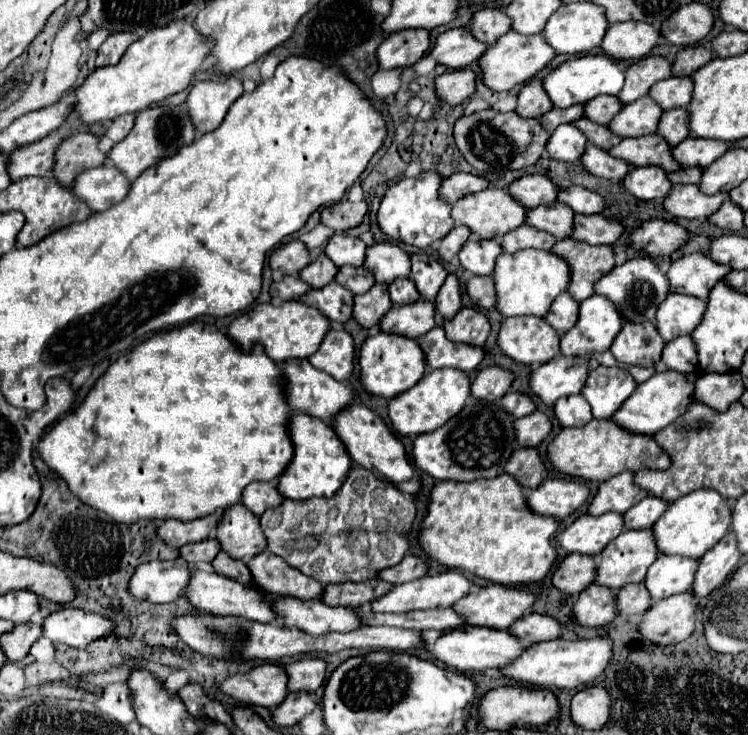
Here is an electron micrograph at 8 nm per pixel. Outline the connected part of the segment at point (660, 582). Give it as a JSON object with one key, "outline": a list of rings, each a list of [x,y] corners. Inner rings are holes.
{"outline":[[[660,555],[646,573],[644,585],[652,601],[686,593],[692,585],[692,573],[696,573],[696,559],[684,559],[680,555]]]}

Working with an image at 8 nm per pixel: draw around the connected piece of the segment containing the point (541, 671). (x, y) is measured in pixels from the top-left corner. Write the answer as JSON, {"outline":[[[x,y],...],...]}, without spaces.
{"outline":[[[552,639],[544,643],[534,643],[524,649],[520,657],[510,661],[508,665],[500,667],[500,675],[506,679],[514,679],[516,683],[530,685],[530,687],[580,687],[584,683],[592,683],[606,667],[608,659],[612,655],[612,641],[610,639],[576,639],[576,641],[566,641],[566,639]]]}

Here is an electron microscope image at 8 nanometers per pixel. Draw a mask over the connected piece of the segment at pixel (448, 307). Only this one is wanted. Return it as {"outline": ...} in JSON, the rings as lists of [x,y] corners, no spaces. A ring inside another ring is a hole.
{"outline":[[[448,275],[442,289],[438,291],[436,295],[436,301],[434,301],[434,307],[436,307],[436,313],[444,319],[444,321],[450,321],[462,307],[462,301],[460,301],[460,289],[458,289],[458,279],[456,275]]]}

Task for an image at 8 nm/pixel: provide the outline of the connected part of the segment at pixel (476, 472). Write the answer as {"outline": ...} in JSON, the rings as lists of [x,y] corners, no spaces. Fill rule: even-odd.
{"outline":[[[468,399],[464,409],[444,423],[440,429],[420,435],[412,447],[414,465],[434,477],[436,481],[468,483],[476,479],[492,479],[502,473],[508,455],[516,449],[514,443],[514,419],[504,415],[496,403],[480,403]]]}

